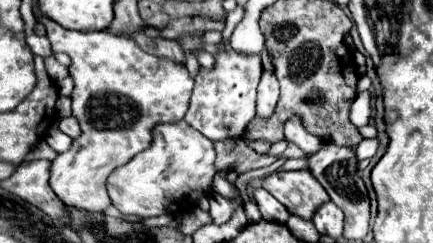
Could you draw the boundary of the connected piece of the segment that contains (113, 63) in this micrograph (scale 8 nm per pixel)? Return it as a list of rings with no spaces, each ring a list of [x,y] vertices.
[[[38,18],[46,26],[46,36],[54,52],[70,56],[70,76],[74,78],[72,114],[80,122],[82,134],[70,150],[52,162],[50,186],[56,196],[88,212],[104,212],[110,206],[106,178],[112,170],[128,164],[134,154],[152,144],[152,130],[164,122],[180,122],[188,110],[194,80],[186,66],[174,66],[164,58],[146,54],[132,38],[104,32],[76,32],[60,24]]]

